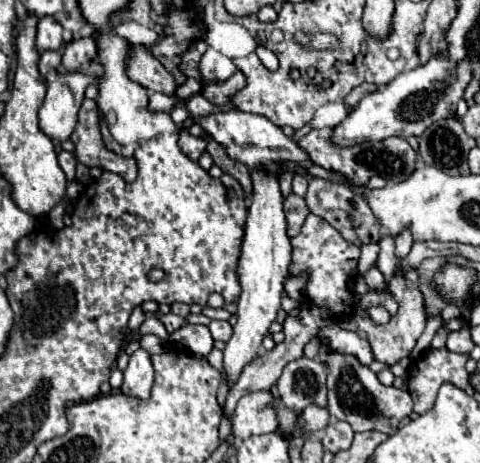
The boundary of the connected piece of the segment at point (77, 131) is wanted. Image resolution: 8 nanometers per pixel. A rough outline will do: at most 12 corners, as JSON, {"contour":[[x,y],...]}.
{"contour":[[84,99],[70,135],[76,159],[134,181],[134,157],[118,155],[102,143],[100,113]]}

